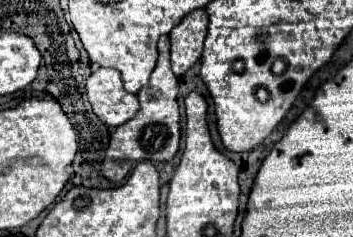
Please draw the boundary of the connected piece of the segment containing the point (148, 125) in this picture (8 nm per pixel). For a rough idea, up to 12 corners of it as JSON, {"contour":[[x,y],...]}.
{"contour":[[170,39],[116,127],[102,175],[124,181],[138,161],[170,161],[180,145]]}

